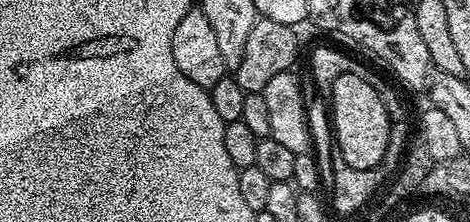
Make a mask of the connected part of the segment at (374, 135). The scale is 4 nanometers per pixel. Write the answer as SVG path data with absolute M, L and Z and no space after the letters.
M341 75L334 82L330 108L332 125L336 128L334 145L341 149L346 162L351 167L376 169L379 161L387 155L388 141L392 137L392 123L378 91L361 76Z

